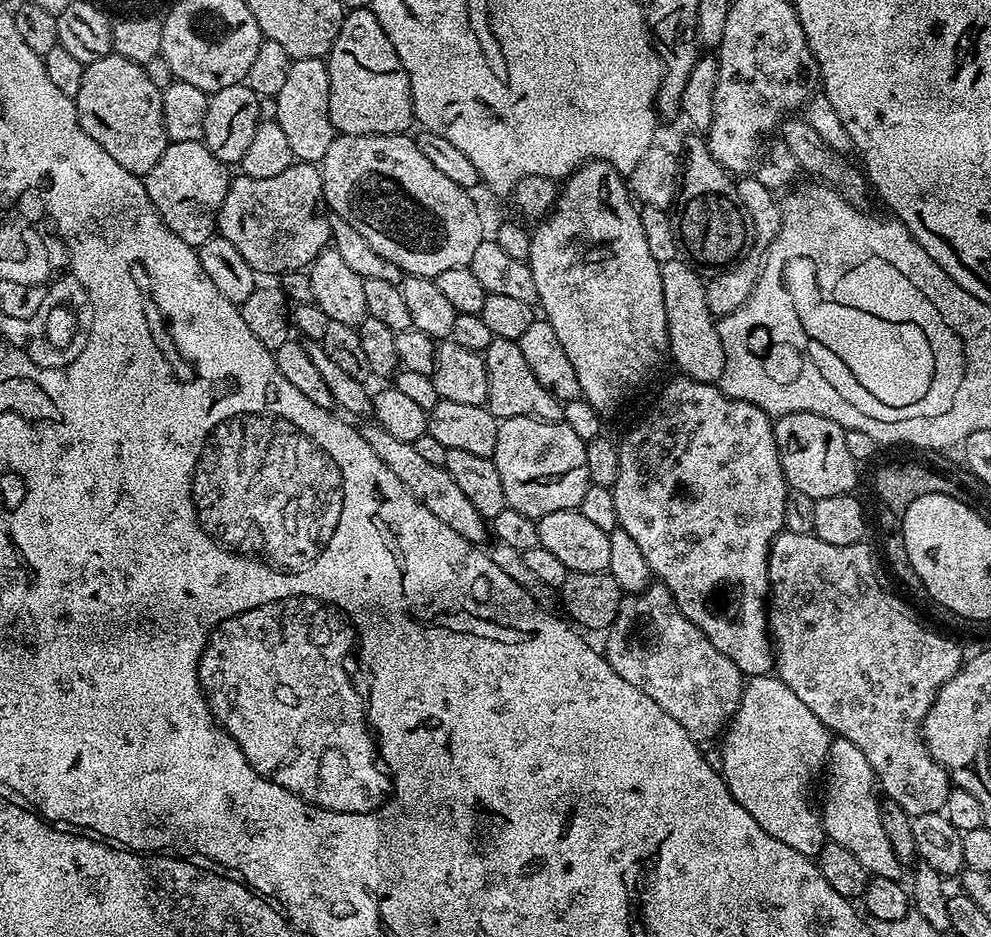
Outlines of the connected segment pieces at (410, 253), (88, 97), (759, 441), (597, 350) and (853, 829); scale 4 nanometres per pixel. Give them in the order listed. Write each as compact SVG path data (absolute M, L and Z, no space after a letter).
M337 135L336 139L330 142L330 150L326 150L326 158L320 160L318 167L320 170L320 177L324 183L325 205L327 205L335 215L341 216L346 222L350 222L350 226L354 226L354 230L358 230L358 234L362 234L362 238L366 238L366 242L370 242L370 246L374 246L374 250L378 250L378 254L382 254L382 258L390 258L390 262L394 262L394 266L401 268L401 270L407 275L435 278L438 274L442 274L442 270L454 270L454 266L462 266L463 268L469 267L474 258L475 248L477 248L486 238L486 232L484 232L484 220L480 217L480 212L476 209L475 202L472 201L473 193L467 188L458 186L458 182L450 182L450 178L445 178L445 176L425 158L422 154L422 150L418 150L415 139L413 139L411 135Z
M109 54L84 65L82 87L74 98L82 130L86 130L118 166L141 178L154 170L154 162L162 158L170 143L162 118L161 91L146 78L141 65Z
M679 379L670 381L661 390L656 405L649 410L648 417L641 424L634 425L624 437L619 437L618 478L611 487L614 510L618 510L618 527L626 530L634 542L638 542L638 550L642 550L642 558L646 558L646 566L650 566L653 577L659 583L667 586L682 614L686 614L686 618L694 622L694 626L698 626L698 630L702 630L702 634L706 634L706 638L710 638L710 642L714 642L714 646L722 650L722 654L726 654L726 658L730 658L730 662L734 662L745 677L766 676L774 668L774 645L768 631L768 550L784 528L786 498L790 491L776 449L774 420L758 406L730 398L717 385Z
M590 160L577 168L571 176L563 181L556 198L556 207L551 214L544 217L531 229L532 241L530 242L530 254L526 263L530 266L530 274L534 274L534 286L538 286L536 299L539 307L544 307L543 319L554 326L558 334L558 342L562 342L562 350L566 350L566 358L574 366L574 375L578 378L578 386L582 399L594 406L594 410L601 414L612 412L624 399L628 392L632 392L652 372L652 367L660 359L669 355L668 351L668 327L666 326L666 302L662 302L662 274L660 263L650 254L650 246L646 243L646 233L642 231L642 218L637 201L630 195L629 185L625 177L607 160Z
M839 738L833 739L828 745L827 776L828 781L824 784L824 804L822 800L825 837L831 843L846 846L846 850L850 850L850 854L854 854L854 858L858 858L858 862L862 862L862 866L867 870L869 877L881 876L891 880L900 880L903 877L903 872L905 875L906 868L900 863L898 854L894 854L894 846L890 846L890 838L886 838L886 830L882 830L880 825L878 785L870 762L866 762L866 754L862 754L862 750L858 750L858 746L854 746L854 742Z

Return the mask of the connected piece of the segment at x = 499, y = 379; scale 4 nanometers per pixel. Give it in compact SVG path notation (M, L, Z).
M494 338L490 346L482 353L486 362L486 378L488 379L488 403L489 412L496 417L497 421L509 420L510 418L538 418L539 420L563 421L564 404L538 378L534 378L534 370L526 363L519 343L510 338Z

